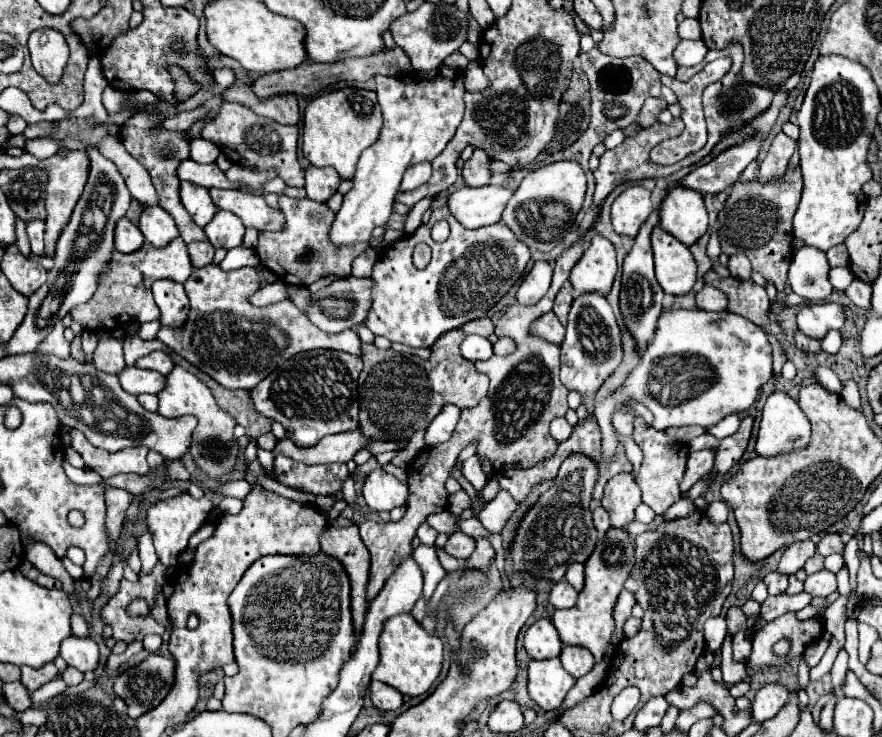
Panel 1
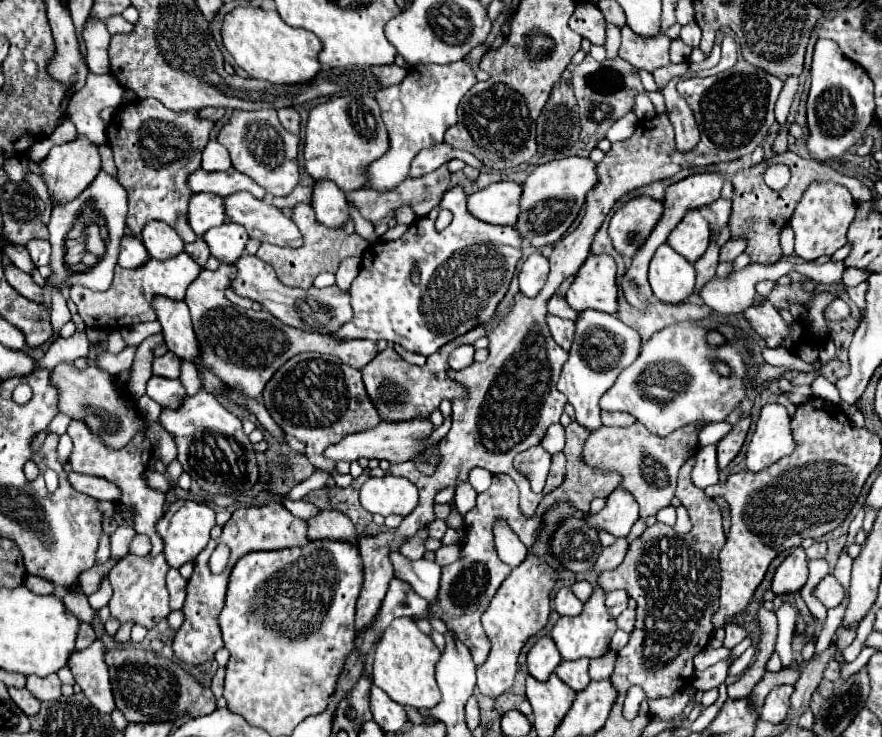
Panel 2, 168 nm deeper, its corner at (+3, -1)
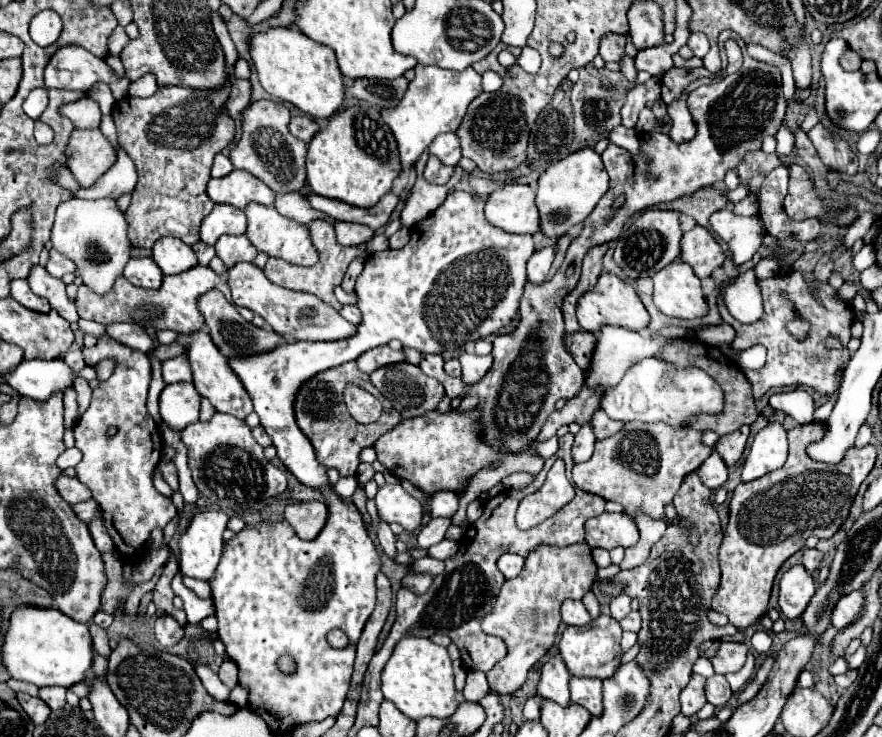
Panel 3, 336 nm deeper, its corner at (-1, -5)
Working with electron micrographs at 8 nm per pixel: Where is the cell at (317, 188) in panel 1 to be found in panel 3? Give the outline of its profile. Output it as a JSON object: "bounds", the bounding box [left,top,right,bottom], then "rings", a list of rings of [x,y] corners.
{"bounds":[334,222,374,246],"rings":[[[334,222],[334,230],[336,230],[336,238],[342,246],[360,246],[360,244],[366,244],[374,236],[374,230],[370,230],[368,226],[362,226],[362,224]]]}

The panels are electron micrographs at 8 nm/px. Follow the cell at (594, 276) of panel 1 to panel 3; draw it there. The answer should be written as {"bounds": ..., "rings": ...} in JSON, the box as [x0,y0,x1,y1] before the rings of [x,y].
{"bounds":[578,274,650,334],"rings":[[[602,274],[594,290],[578,300],[578,322],[582,330],[592,334],[596,334],[606,324],[638,332],[650,324],[650,314],[630,284],[620,280],[616,274]]]}

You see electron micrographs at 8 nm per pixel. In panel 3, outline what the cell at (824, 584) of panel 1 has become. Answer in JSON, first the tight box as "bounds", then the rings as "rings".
{"bounds":[832,590,864,630],"rings":[[[856,590],[854,594],[846,594],[846,598],[838,600],[838,606],[834,608],[832,626],[838,630],[848,628],[862,614],[862,608],[864,608],[864,594],[862,592]]]}

